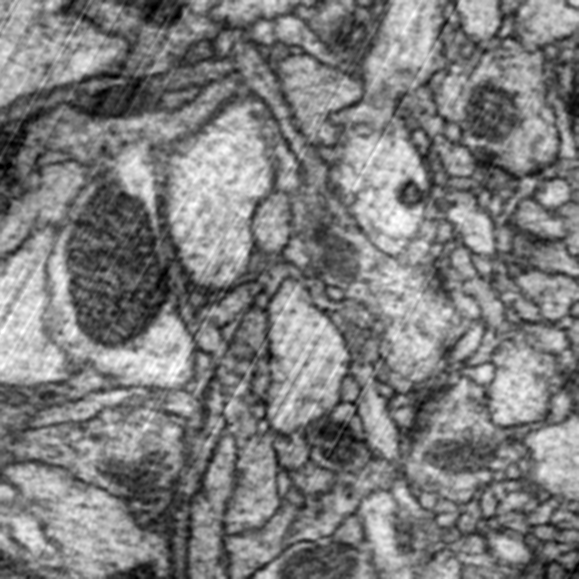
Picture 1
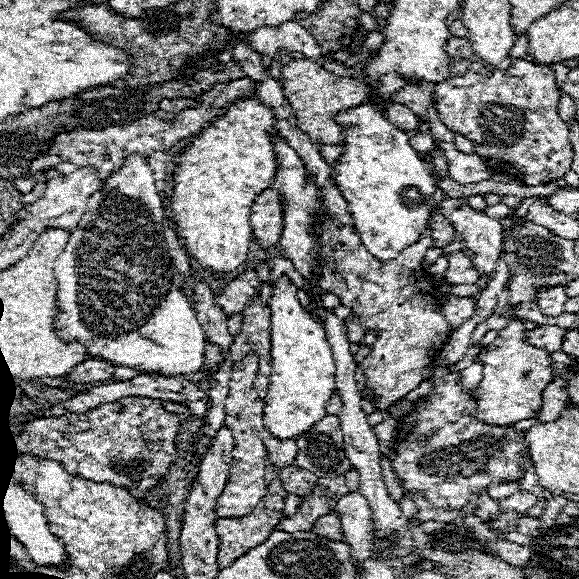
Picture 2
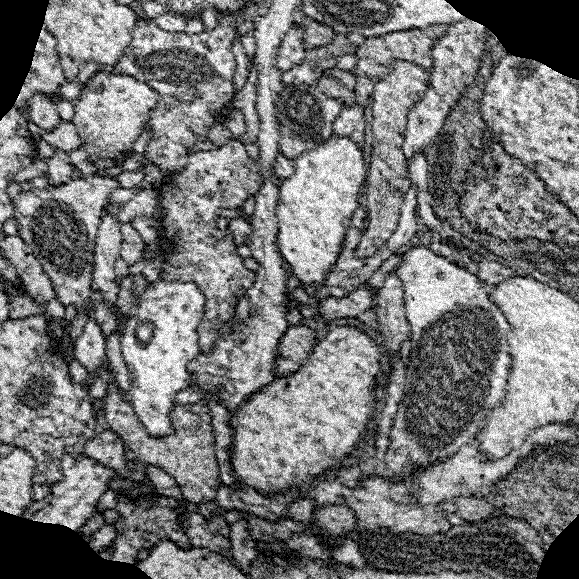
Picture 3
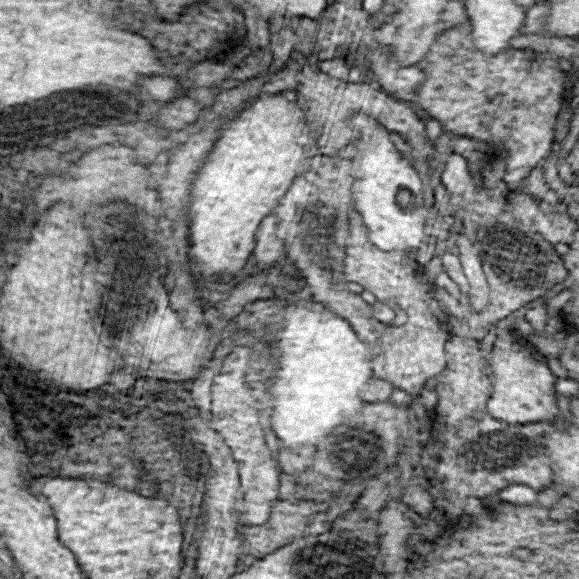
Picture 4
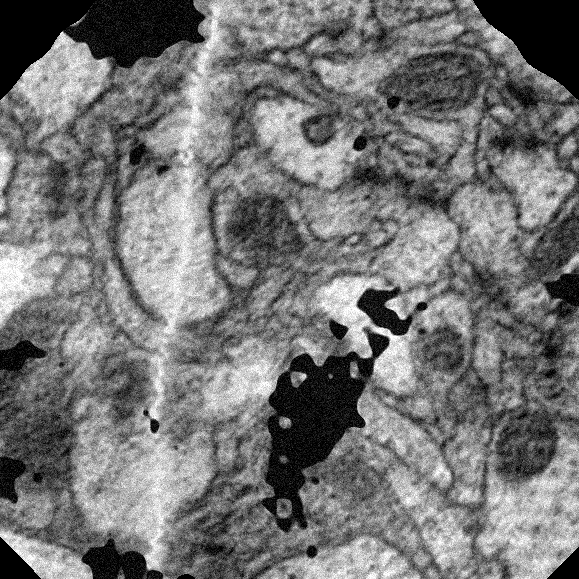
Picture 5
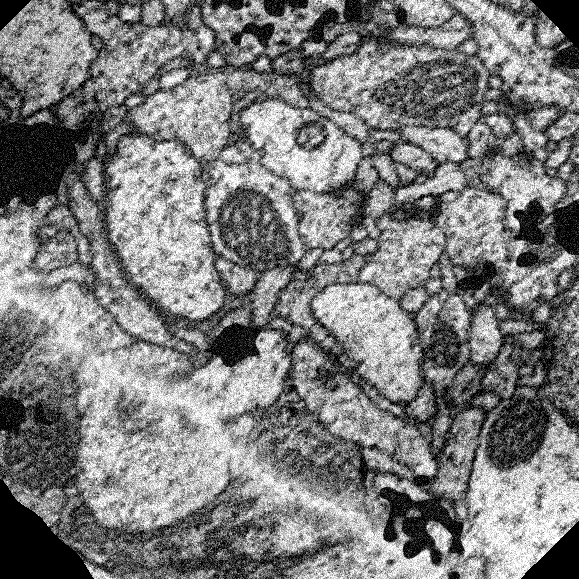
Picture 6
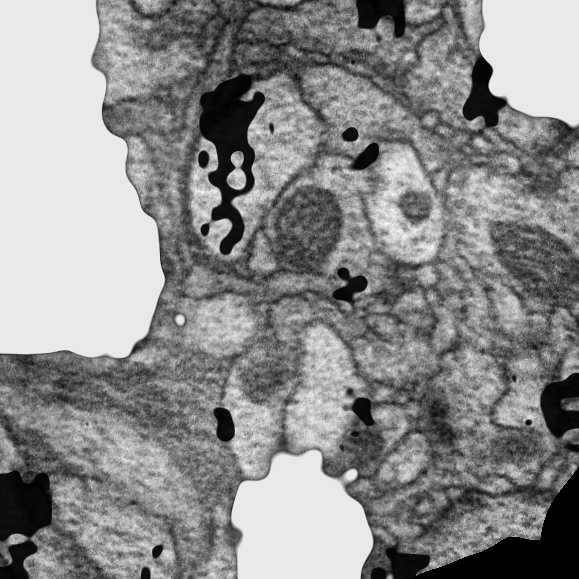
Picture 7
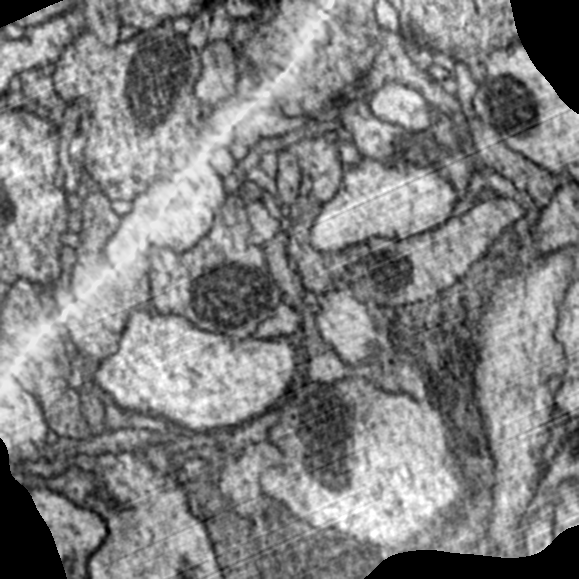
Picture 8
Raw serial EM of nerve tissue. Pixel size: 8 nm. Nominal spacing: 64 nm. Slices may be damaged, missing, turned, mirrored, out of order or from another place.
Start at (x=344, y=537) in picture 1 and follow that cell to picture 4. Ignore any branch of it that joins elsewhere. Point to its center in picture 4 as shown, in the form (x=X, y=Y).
(x=353, y=526)

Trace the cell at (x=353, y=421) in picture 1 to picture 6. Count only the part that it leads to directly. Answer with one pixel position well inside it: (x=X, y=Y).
(x=444, y=323)

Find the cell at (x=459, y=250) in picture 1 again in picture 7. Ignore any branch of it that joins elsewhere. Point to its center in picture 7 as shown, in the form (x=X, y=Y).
(x=476, y=300)

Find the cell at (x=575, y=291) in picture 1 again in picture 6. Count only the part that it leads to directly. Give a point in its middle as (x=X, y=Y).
(x=502, y=126)

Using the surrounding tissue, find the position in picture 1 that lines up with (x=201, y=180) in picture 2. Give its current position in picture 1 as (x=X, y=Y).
(x=200, y=188)

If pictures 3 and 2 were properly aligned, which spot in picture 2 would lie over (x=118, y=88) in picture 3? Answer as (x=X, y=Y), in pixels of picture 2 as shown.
(x=520, y=406)

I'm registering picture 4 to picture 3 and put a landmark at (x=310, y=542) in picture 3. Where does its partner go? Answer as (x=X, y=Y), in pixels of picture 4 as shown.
(x=204, y=79)

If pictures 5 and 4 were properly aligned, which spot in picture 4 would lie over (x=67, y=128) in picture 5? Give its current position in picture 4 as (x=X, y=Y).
(x=268, y=13)

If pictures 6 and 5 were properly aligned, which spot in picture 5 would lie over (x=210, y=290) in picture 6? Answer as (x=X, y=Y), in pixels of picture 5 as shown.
(x=212, y=291)

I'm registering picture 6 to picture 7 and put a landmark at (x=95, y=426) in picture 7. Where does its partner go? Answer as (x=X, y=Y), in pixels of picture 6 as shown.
(x=256, y=528)

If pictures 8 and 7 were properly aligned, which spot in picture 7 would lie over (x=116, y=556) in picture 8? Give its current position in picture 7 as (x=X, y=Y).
(x=117, y=13)

